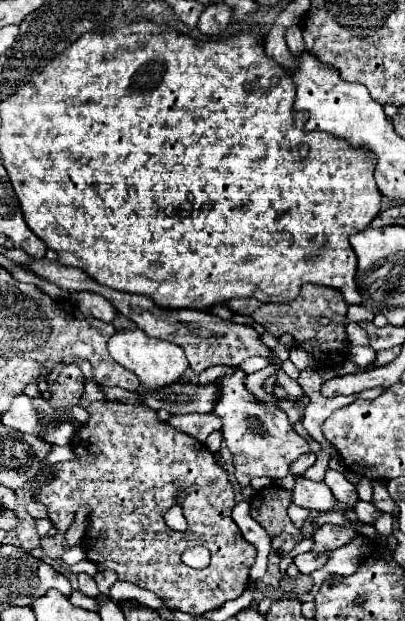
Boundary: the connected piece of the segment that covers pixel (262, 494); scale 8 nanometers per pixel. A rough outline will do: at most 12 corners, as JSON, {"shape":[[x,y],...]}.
{"shape":[[257,490],[251,516],[271,536],[269,562],[281,560],[303,540],[287,516],[291,492]]}

